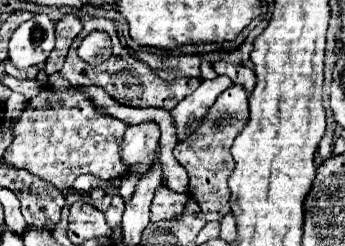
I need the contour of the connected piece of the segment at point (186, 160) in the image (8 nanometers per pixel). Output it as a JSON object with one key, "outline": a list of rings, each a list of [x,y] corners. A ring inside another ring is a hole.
{"outline":[[[230,86],[212,104],[212,108],[206,114],[206,120],[202,120],[200,128],[188,140],[178,142],[176,148],[174,148],[174,158],[188,172],[188,180],[190,180],[188,192],[198,202],[206,220],[222,222],[222,218],[230,212],[228,178],[234,170],[230,146],[234,142],[234,136],[238,136],[242,132],[242,128],[248,124],[248,120],[250,120],[248,94],[240,86]]]}

